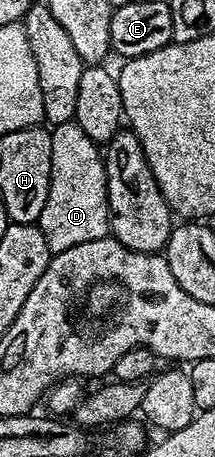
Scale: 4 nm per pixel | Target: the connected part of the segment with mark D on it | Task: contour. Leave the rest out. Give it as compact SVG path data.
M76 120L52 126L50 189L36 225L47 239L50 254L110 236L105 159L98 142L92 141Z

